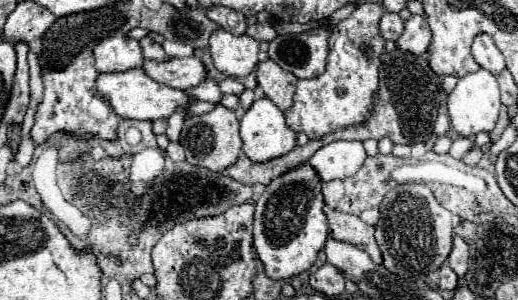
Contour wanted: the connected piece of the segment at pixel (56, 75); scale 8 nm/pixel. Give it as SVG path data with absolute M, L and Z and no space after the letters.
M83 51L73 59L69 67L63 71L45 71L43 83L45 83L45 95L43 101L37 107L35 125L31 129L31 137L35 143L43 143L51 133L55 131L75 131L79 137L103 137L103 139L115 139L117 121L119 117L111 111L109 103L95 91L95 79L97 71L93 67L91 51Z

